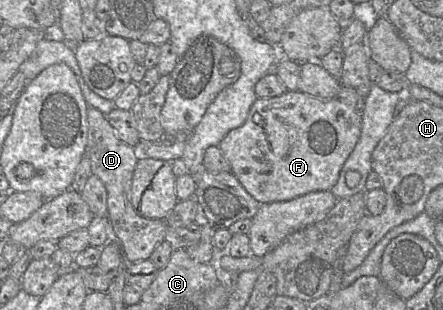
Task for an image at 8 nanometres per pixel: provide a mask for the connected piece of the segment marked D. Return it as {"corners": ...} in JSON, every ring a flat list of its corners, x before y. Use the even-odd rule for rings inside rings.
{"corners":[[98,109,87,111,88,140,86,155,91,162,92,174,96,175,107,190,108,219,112,237,118,241,127,263,132,264,149,259,156,246,165,241,167,224,161,219,141,216,131,202,131,187,136,164,141,157,134,147,119,139,107,117]]}

